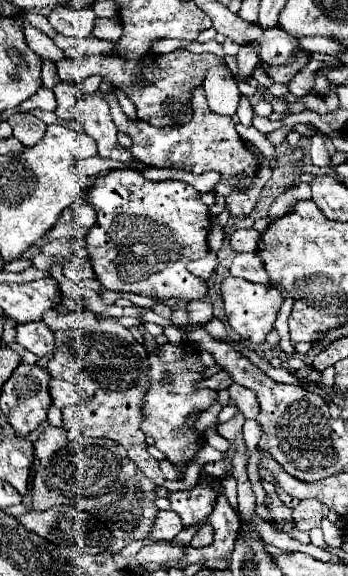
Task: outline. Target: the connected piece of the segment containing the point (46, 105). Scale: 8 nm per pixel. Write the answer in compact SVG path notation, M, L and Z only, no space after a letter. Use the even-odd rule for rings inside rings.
M40 89L36 95L26 99L22 105L16 107L18 111L32 111L32 109L42 109L42 111L54 111L56 109L56 97L50 89Z

